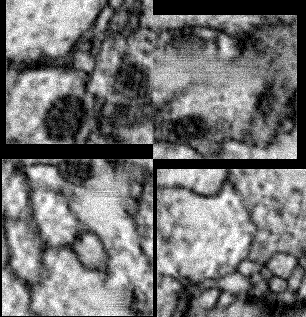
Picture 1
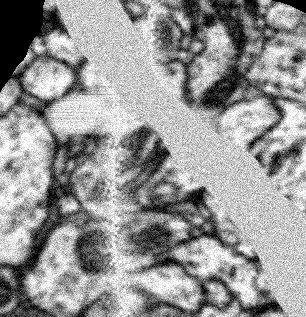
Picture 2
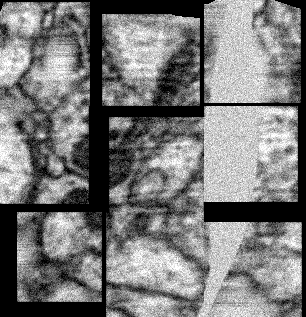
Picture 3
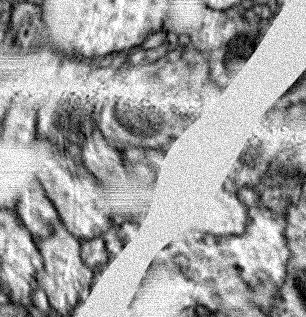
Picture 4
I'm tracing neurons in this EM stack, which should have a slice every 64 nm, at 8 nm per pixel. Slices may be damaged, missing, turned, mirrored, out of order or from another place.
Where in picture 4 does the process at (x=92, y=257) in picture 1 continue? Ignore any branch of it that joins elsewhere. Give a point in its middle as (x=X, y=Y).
(x=93, y=252)

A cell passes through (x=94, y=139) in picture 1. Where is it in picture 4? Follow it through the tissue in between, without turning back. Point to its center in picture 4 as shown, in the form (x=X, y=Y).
(x=109, y=169)

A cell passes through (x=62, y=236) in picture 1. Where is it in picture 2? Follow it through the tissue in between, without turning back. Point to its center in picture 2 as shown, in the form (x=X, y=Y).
(x=173, y=284)

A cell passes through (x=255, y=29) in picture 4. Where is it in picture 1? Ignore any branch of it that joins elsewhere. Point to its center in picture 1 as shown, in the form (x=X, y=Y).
(x=186, y=49)

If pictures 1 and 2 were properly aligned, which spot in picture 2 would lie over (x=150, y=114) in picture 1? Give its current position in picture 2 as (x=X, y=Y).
(x=162, y=167)

